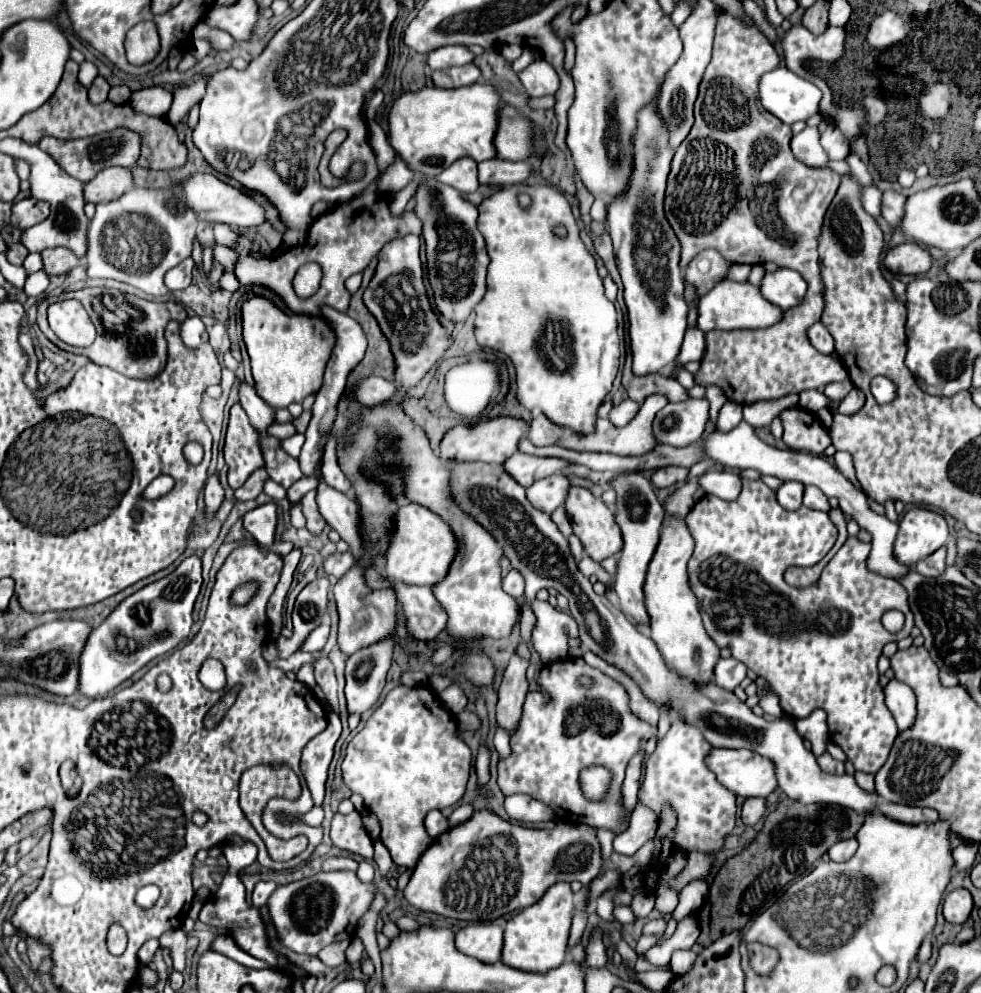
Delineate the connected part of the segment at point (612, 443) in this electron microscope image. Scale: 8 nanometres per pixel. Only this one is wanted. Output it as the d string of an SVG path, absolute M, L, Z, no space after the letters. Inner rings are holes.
M651 394L651 396L645 398L645 402L639 408L637 416L625 428L615 428L609 420L597 420L593 432L589 432L589 434L569 432L561 440L561 446L569 448L569 450L577 450L577 452L611 452L611 454L617 454L617 456L639 456L639 454L645 454L645 452L649 452L649 450L653 450L657 446L657 440L651 434L651 422L653 422L655 414L659 412L659 406L665 406L667 402L669 402L667 396Z

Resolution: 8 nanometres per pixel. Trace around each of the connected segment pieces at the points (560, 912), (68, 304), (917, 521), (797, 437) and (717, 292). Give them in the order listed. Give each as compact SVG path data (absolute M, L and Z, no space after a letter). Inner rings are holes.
M559 882L551 886L549 892L533 906L515 912L505 924L505 944L503 944L503 962L525 972L545 972L557 968L565 962L565 950L571 930L571 916L575 908L575 894L569 882Z
M61 300L50 305L48 323L59 340L87 348L95 342L97 330L79 300Z
M911 508L899 520L899 534L895 540L895 558L913 568L919 560L931 556L949 540L949 528L941 514Z
M791 408L781 412L781 418L785 428L783 442L791 450L823 454L823 450L831 444L829 432L821 426L813 412L807 412L803 408Z
M725 280L719 282L713 290L709 290L709 294L701 296L699 300L699 318L697 324L703 332L711 332L711 330L763 330L767 326L775 326L777 322L783 320L783 310L777 308L775 304L771 304L769 300L765 300L759 292L759 288L755 288L749 282L733 282L733 280Z

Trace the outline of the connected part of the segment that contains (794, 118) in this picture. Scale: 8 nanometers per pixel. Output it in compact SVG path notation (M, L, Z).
M787 66L767 72L759 82L759 102L763 108L789 126L819 114L821 96L813 82L793 74Z

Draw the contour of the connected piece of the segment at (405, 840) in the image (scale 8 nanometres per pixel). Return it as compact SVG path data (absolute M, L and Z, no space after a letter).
M397 686L349 742L341 770L349 790L359 794L365 808L379 818L380 840L389 848L393 862L413 868L433 842L423 826L425 814L461 800L469 780L469 766L471 750L439 698L417 698L415 688Z

